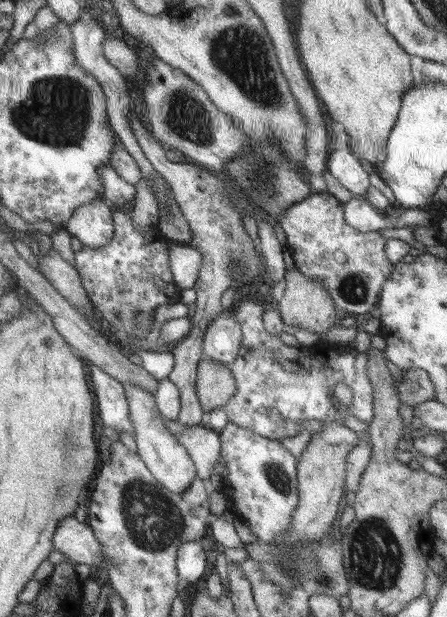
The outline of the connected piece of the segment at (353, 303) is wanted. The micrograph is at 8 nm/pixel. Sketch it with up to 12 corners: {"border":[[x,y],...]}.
{"border":[[313,193],[276,217],[295,267],[366,314],[394,264],[379,231]]}

